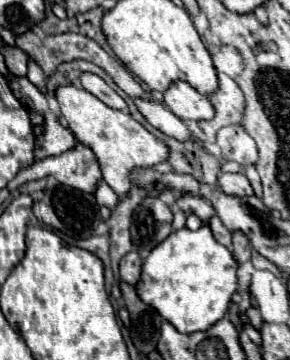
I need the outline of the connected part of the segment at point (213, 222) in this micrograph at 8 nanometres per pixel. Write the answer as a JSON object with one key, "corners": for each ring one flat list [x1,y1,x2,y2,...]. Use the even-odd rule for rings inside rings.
{"corners":[[212,216,210,220,208,220,208,226,210,226,210,230,212,230,212,234,214,234,214,238,220,242,220,244,224,244,224,246,232,246,230,244,230,238,232,238,232,232,230,230,226,230,226,226,220,222,220,218,216,218,216,216]]}

